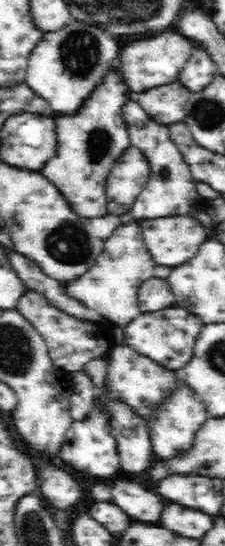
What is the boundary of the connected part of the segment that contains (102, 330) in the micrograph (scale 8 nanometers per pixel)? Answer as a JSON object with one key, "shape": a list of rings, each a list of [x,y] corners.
{"shape":[[[27,289],[24,296],[18,300],[16,309],[22,313],[32,325],[38,329],[46,341],[52,363],[64,371],[80,371],[94,359],[103,359],[116,345],[114,327],[106,322],[96,322],[80,319],[48,301],[36,289]]]}

